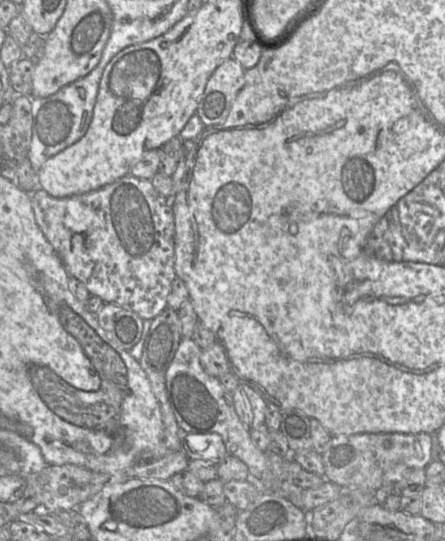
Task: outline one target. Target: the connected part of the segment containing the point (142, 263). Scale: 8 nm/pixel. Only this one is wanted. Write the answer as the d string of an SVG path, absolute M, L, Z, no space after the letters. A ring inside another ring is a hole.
M126 175L115 182L105 185L97 190L80 194L72 195L63 198L56 198L49 195L44 189L37 188L30 194L30 200L35 216L35 220L43 232L46 239L53 246L55 251L63 261L69 275L81 281L90 295L96 295L102 299L104 303L116 304L124 309L132 310L142 319L154 319L160 314L167 305L167 297L171 291L171 286L174 279L177 277L175 271L175 222L174 213L171 206L171 198L166 198L161 195L153 186L151 179L140 179L132 175Z

